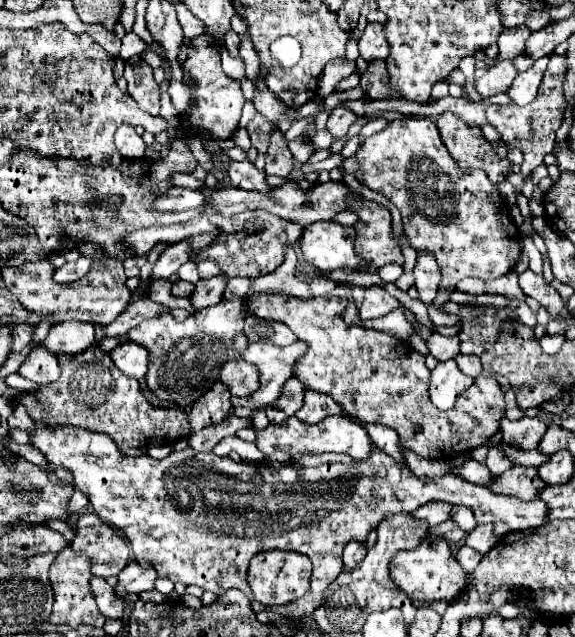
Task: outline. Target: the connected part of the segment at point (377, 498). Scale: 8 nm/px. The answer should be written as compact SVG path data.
M34 421L34 431L30 435L34 447L38 447L50 465L66 467L76 479L76 489L86 493L94 513L108 525L120 529L132 543L134 559L140 565L154 565L160 577L168 577L174 583L182 581L186 585L198 585L214 595L222 595L228 589L244 591L252 601L250 585L246 581L248 563L254 553L264 549L292 549L304 551L310 557L314 569L310 579L310 591L316 593L312 599L312 611L322 603L324 589L342 571L342 551L348 541L366 541L372 527L376 527L388 513L412 513L420 505L438 499L454 505L470 507L478 523L502 521L510 531L532 529L544 525L546 507L542 499L522 501L510 495L496 495L488 487L474 485L454 473L442 477L418 479L404 463L394 461L382 449L372 445L370 457L364 461L354 461L352 465L322 465L322 467L288 467L290 477L286 481L286 469L276 471L262 463L236 463L230 457L218 457L214 453L198 453L192 447L184 451L172 451L166 459L152 459L150 455L122 457L116 443L106 433L88 431L70 425L46 425Z

